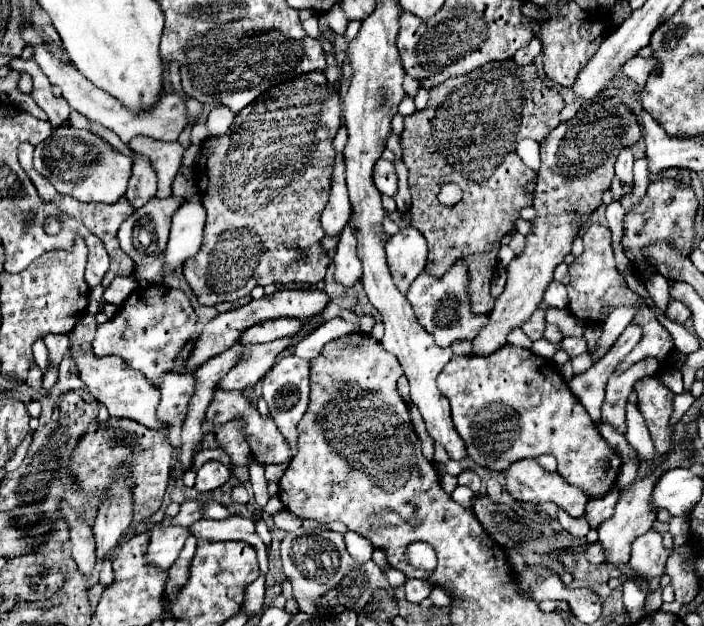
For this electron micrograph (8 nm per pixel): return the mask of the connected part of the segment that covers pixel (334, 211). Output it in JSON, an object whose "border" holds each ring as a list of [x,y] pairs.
{"border":[[[337,153],[335,165],[333,165],[329,203],[321,215],[321,223],[323,223],[325,233],[337,235],[347,225],[349,217],[351,217],[351,205],[349,205],[347,183],[345,183],[345,159],[343,159],[343,153]]]}

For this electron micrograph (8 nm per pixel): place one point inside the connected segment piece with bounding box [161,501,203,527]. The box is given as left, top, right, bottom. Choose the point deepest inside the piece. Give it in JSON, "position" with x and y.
{"position":[190,512]}

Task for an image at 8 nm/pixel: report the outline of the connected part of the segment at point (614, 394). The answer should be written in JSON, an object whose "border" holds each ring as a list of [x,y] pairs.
{"border":[[[629,367],[623,373],[613,373],[607,383],[607,395],[603,403],[603,421],[609,423],[617,433],[625,433],[625,405],[635,381],[657,373],[659,367]]]}

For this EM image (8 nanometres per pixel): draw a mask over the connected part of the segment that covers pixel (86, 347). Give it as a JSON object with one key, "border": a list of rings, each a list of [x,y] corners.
{"border":[[[85,313],[81,317],[81,321],[75,325],[75,329],[69,333],[71,339],[71,357],[77,365],[79,377],[85,383],[85,387],[91,391],[91,395],[107,407],[111,417],[117,419],[131,419],[131,421],[139,421],[145,427],[151,429],[163,429],[161,423],[157,421],[157,401],[161,397],[159,387],[151,385],[145,377],[141,377],[141,373],[137,373],[135,369],[129,369],[129,365],[125,365],[125,361],[121,361],[121,357],[97,357],[93,353],[93,333],[85,333],[85,325],[97,325],[95,317]]]}

